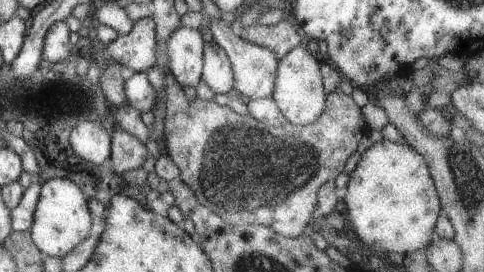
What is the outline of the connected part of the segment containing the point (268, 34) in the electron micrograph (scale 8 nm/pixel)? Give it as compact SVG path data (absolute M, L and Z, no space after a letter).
M287 18L275 26L263 26L260 23L245 26L239 36L246 42L270 49L278 60L301 45L301 36L295 29L295 23Z

